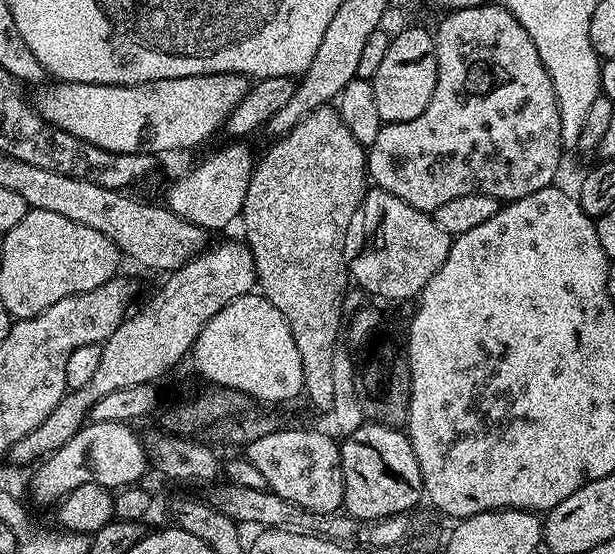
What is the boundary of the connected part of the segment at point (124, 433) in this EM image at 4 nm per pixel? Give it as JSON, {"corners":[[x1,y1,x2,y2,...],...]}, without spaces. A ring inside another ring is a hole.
{"corners":[[89,421,63,447,59,447,48,457,44,458,36,466,37,474,33,477,33,501,37,505,56,506,75,487,83,487,92,481,102,485,104,489,110,491,121,491,126,487,133,487,137,480,145,473,147,469,147,449,139,438,133,434,134,426,129,423,99,423,98,421]]}

